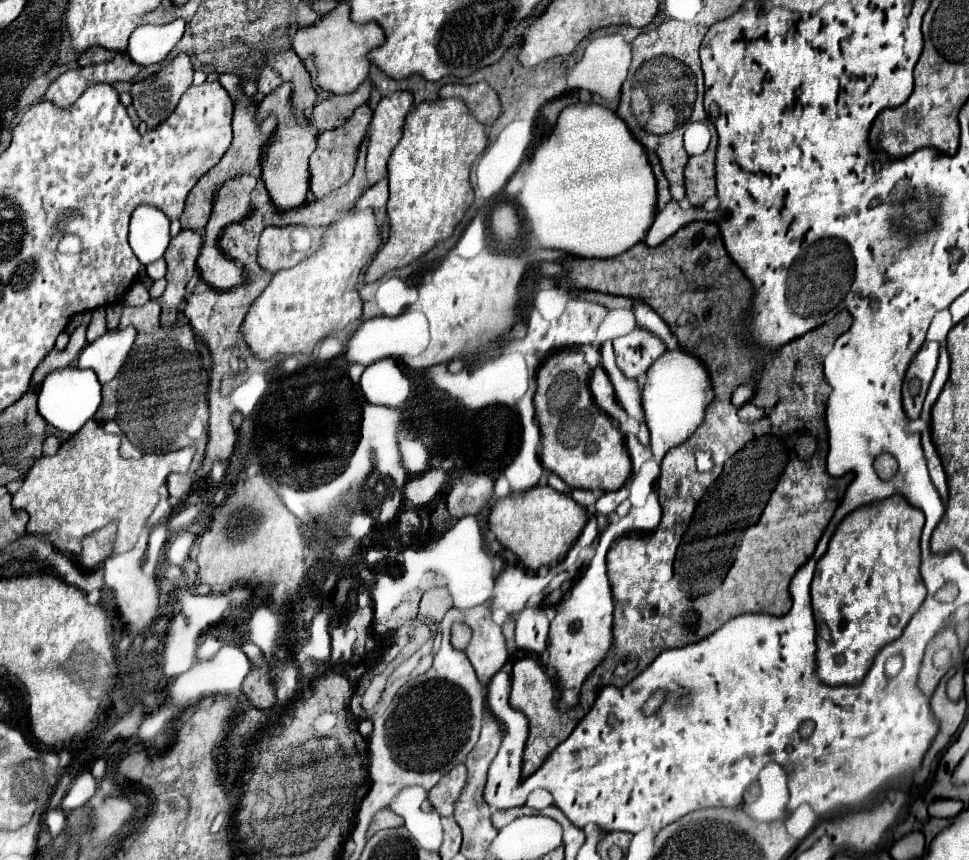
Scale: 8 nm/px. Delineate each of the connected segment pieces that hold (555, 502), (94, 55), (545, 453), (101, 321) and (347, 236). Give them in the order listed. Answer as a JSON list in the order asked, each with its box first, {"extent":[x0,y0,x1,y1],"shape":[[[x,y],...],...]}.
[{"extent":[488,486,588,570],"shape":[[[536,486],[528,492],[498,498],[490,510],[488,526],[500,544],[518,556],[524,568],[538,570],[540,566],[548,566],[550,562],[566,556],[580,536],[586,520],[588,516],[584,508],[574,502],[572,496],[556,492],[550,486]]]},{"extent":[80,46,118,66],"shape":[[[96,46],[96,48],[90,48],[90,50],[86,50],[82,56],[80,56],[80,66],[90,66],[90,64],[102,64],[102,62],[108,62],[108,60],[112,60],[114,56],[116,56],[118,52],[112,52],[112,50],[106,50],[106,48],[100,48],[100,46]]]},{"extent":[534,350,632,490],"shape":[[[558,350],[546,358],[546,362],[538,370],[538,390],[534,396],[536,406],[536,420],[542,434],[542,464],[546,470],[556,472],[566,484],[572,488],[584,488],[584,490],[618,490],[624,486],[632,472],[632,460],[628,454],[628,448],[624,444],[624,436],[610,420],[610,416],[596,406],[590,394],[590,372],[592,368],[584,362],[582,350]]]},{"extent":[88,310,108,342],"shape":[[[94,310],[92,312],[92,320],[90,320],[90,324],[88,324],[88,342],[92,342],[92,340],[96,340],[98,336],[102,336],[104,332],[106,332],[108,328],[106,328],[106,318],[104,318],[104,310]]]},{"extent":[240,210,380,360],"shape":[[[342,210],[338,212],[336,220],[330,224],[328,232],[324,234],[324,244],[318,252],[304,258],[292,268],[280,270],[274,274],[268,288],[260,294],[260,298],[252,304],[244,324],[240,326],[240,332],[244,336],[244,342],[252,356],[260,360],[268,360],[276,354],[310,354],[314,346],[326,338],[334,330],[342,330],[348,324],[362,318],[362,300],[356,292],[356,282],[366,268],[366,264],[374,258],[374,254],[380,248],[380,230],[376,226],[376,218],[372,210]]]}]

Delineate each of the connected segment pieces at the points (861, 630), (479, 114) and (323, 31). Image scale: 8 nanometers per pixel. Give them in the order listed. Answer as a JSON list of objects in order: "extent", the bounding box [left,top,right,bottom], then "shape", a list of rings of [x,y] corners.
[{"extent":[812,496,926,686],"shape":[[[890,496],[882,502],[862,506],[848,514],[836,528],[826,554],[816,564],[812,580],[812,610],[816,620],[816,674],[830,686],[860,684],[870,670],[882,646],[896,640],[908,620],[918,612],[926,598],[926,586],[920,576],[920,534],[924,512],[910,506],[902,496]]]},{"extent":[440,82,500,124],"shape":[[[478,82],[472,86],[464,86],[464,84],[446,84],[440,90],[440,98],[460,98],[470,112],[482,122],[482,124],[492,124],[498,114],[500,114],[500,102],[496,92],[486,84],[486,82]]]},{"extent":[294,2,384,94],"shape":[[[348,2],[338,4],[332,12],[326,12],[324,16],[320,16],[316,26],[300,28],[294,36],[296,54],[302,60],[306,60],[308,56],[314,58],[314,64],[318,68],[316,84],[322,90],[328,90],[332,94],[350,94],[366,80],[368,68],[370,68],[366,54],[380,44],[384,44],[384,32],[380,28],[380,24],[376,24],[376,22],[368,22],[368,24],[352,22]]]}]

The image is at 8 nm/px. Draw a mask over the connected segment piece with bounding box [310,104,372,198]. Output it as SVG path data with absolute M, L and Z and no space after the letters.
M364 104L364 106L356 108L352 118L348 118L344 126L336 128L336 130L326 130L320 136L318 148L310 158L310 188L316 198L324 198L326 194L338 190L340 186L344 186L352 178L354 166L356 166L358 146L366 136L366 128L368 128L370 120L372 120L372 110Z

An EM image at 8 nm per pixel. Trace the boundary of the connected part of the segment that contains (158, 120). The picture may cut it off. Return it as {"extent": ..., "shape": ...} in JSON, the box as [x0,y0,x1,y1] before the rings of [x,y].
{"extent":[130,54,194,130],"shape":[[[180,54],[174,62],[170,62],[166,68],[162,68],[162,72],[158,72],[158,74],[152,76],[152,78],[140,80],[140,82],[136,82],[136,84],[132,86],[132,90],[130,90],[132,100],[134,100],[132,104],[134,104],[134,108],[136,108],[136,112],[138,112],[138,116],[140,116],[140,120],[146,124],[148,130],[152,130],[152,128],[156,128],[158,124],[162,124],[164,118],[168,118],[168,116],[174,112],[174,108],[176,108],[180,96],[190,88],[192,78],[194,78],[194,68],[192,68],[192,64],[190,64],[190,58],[188,58],[186,54]]]}

